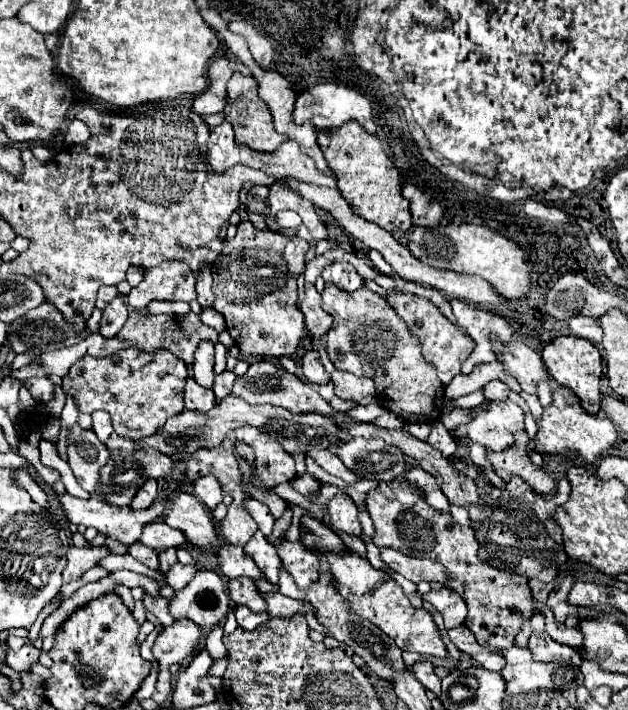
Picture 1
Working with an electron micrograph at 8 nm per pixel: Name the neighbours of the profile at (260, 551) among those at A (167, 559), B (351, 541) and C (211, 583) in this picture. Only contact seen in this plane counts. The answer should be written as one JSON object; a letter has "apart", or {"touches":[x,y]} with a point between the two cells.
{"A":"apart","B":"apart","C":"apart"}

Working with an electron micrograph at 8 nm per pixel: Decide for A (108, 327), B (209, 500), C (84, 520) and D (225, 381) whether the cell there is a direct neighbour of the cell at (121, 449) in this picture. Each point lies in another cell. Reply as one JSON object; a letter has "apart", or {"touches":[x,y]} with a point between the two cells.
{"A":"apart","B":"apart","C":{"touches":[115,504]},"D":"apart"}

